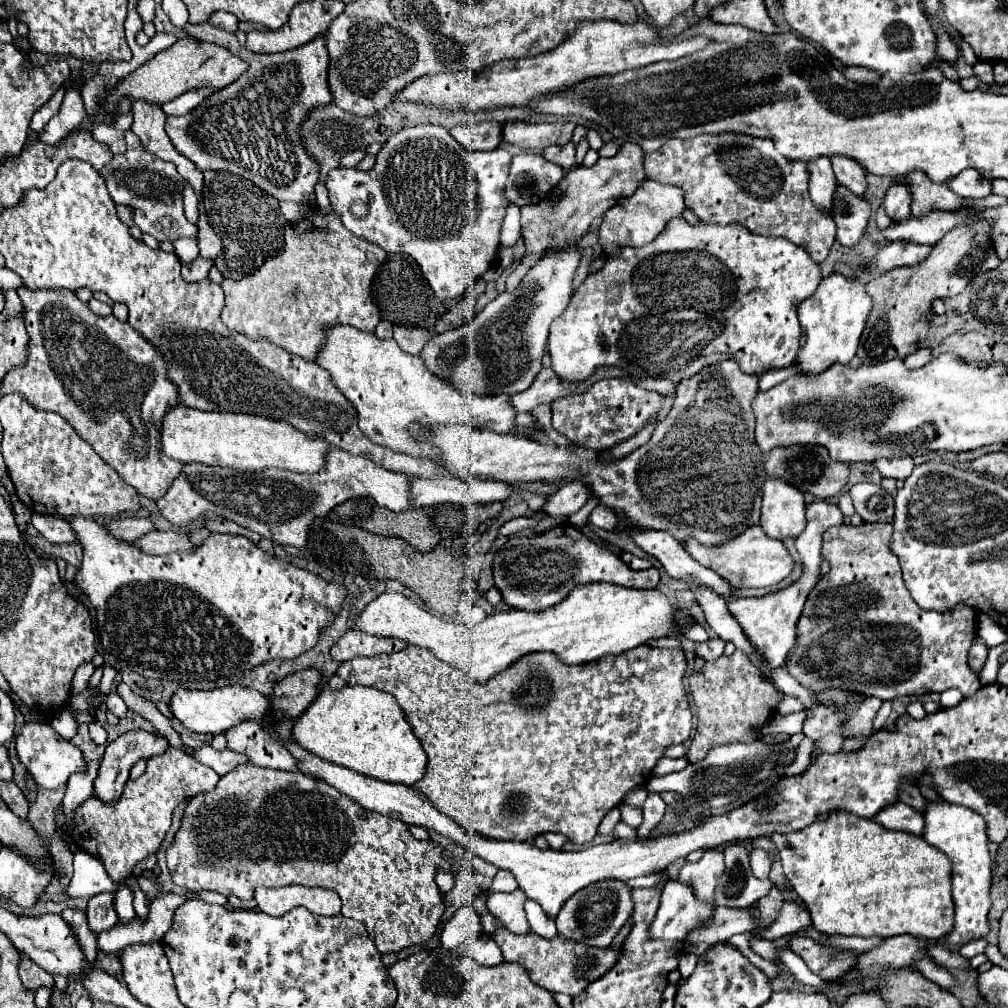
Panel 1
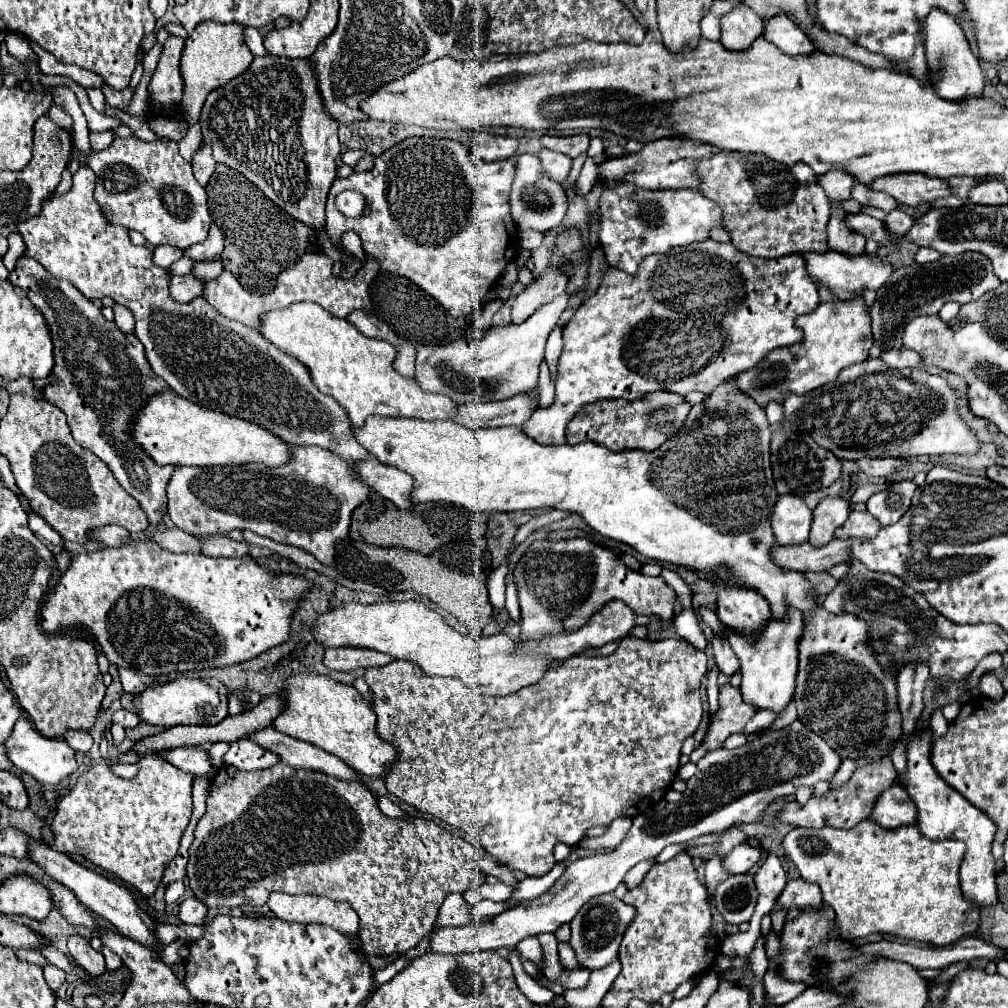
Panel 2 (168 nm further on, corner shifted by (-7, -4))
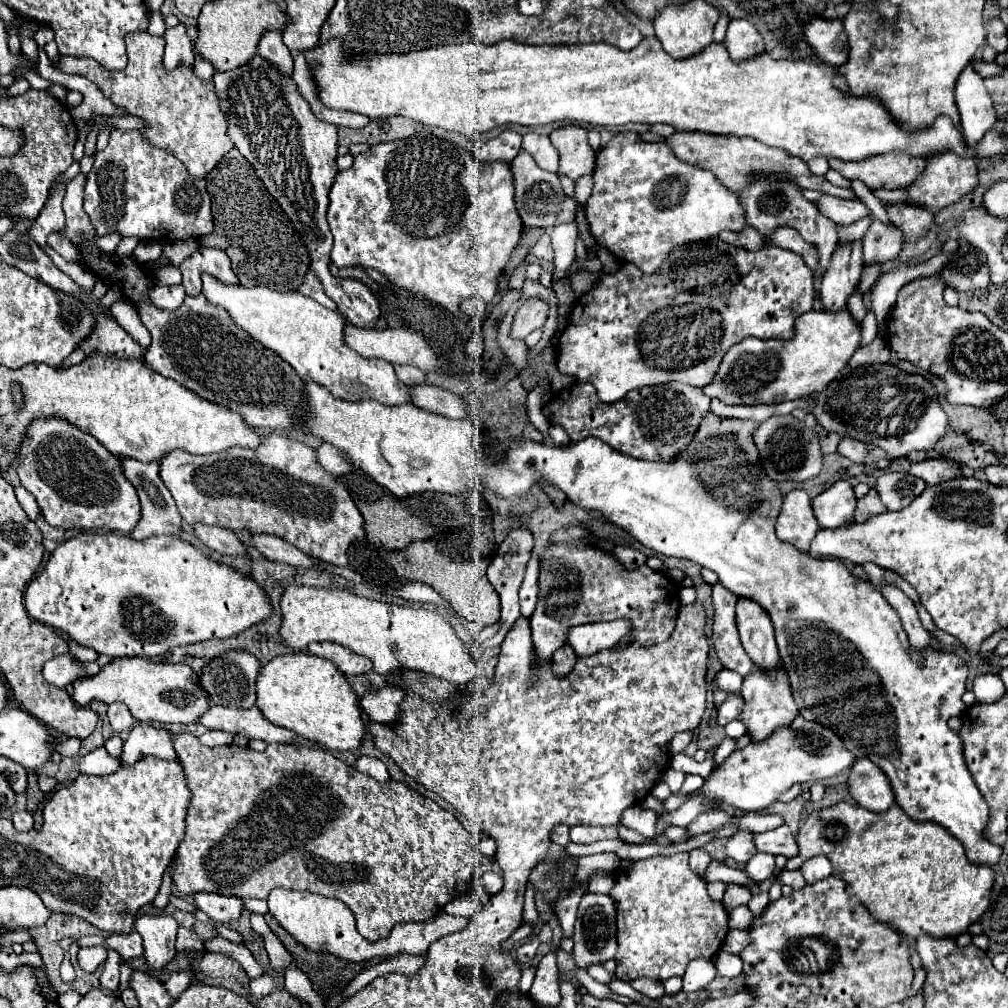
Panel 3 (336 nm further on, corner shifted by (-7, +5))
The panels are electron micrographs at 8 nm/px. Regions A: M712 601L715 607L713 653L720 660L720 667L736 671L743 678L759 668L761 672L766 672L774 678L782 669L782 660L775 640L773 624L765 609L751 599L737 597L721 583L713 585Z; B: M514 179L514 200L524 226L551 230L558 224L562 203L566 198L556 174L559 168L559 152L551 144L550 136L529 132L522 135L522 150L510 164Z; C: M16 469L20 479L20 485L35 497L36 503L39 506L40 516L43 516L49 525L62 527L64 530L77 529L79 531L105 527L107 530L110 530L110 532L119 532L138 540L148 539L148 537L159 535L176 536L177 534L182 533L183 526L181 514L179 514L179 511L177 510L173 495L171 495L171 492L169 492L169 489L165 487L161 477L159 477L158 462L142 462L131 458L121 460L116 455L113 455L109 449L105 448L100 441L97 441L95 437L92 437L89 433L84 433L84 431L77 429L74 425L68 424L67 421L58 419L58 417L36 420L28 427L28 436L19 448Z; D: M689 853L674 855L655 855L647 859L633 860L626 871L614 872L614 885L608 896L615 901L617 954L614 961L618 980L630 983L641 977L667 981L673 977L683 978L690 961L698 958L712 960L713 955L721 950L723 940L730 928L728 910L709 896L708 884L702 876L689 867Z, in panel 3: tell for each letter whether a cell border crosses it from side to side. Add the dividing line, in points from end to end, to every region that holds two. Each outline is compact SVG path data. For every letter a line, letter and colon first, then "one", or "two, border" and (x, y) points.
A: two, border (740, 598), (735, 605), (736, 629), (744, 651), (756, 667)
B: two, border (522, 150), (542, 168), (555, 173)
C: two, border (122, 460), (124, 476), (135, 489), (140, 507), (140, 516), (129, 535)
D: one

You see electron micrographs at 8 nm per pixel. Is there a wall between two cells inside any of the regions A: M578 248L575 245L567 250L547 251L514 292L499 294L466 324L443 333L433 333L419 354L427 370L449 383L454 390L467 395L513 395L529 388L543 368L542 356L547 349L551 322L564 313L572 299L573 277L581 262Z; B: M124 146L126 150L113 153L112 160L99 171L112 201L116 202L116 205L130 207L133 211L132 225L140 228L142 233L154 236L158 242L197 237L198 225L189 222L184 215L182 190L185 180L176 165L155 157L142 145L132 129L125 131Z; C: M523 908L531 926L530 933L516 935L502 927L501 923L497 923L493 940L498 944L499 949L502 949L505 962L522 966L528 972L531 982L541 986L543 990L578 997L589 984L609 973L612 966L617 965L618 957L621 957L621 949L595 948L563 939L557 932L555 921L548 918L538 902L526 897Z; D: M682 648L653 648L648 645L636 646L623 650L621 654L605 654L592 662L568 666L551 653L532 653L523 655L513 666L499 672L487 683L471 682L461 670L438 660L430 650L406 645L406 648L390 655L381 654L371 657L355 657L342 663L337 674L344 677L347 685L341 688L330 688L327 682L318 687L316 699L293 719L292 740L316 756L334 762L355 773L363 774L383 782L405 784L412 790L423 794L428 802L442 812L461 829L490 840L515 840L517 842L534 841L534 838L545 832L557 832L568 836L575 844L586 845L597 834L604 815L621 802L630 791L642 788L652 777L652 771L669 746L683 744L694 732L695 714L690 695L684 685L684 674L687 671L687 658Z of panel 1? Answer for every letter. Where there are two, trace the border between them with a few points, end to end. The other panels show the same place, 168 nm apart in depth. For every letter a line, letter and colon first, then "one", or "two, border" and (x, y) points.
A: one
B: one
C: two, border (530, 931), (547, 938), (558, 936)
D: two, border (347, 685), (374, 687), (396, 699), (427, 759), (423, 775), (409, 786)

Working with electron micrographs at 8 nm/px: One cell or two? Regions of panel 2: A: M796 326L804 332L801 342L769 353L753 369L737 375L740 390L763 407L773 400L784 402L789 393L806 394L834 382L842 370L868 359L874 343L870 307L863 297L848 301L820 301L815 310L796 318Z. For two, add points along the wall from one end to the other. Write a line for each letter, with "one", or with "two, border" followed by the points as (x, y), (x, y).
A: one

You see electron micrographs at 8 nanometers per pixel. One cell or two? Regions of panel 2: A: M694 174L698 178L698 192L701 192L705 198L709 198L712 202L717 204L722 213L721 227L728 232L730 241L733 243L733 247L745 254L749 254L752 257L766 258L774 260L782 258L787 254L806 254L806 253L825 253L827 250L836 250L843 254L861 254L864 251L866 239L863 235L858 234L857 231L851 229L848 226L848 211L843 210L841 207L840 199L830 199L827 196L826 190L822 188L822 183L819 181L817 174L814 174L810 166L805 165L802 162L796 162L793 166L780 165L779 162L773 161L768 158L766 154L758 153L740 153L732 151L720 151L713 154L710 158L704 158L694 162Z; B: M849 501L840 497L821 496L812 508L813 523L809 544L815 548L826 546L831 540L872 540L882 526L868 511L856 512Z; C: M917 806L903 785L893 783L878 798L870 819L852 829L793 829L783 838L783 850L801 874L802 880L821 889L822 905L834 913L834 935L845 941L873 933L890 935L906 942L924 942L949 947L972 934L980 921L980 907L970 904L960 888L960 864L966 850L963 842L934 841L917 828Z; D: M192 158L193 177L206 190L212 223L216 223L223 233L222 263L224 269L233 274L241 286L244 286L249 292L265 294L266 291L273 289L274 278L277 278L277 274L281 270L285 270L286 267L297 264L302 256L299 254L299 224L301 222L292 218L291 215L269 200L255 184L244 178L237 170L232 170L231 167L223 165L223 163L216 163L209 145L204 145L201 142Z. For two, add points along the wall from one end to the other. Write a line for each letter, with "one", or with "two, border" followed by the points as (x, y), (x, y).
A: two, border (830, 199), (828, 219), (825, 223), (825, 237), (830, 248)
B: two, border (851, 508), (847, 517), (834, 531), (834, 538)
C: two, border (870, 819), (888, 829), (915, 825)
D: two, border (216, 163), (210, 175), (206, 186)

